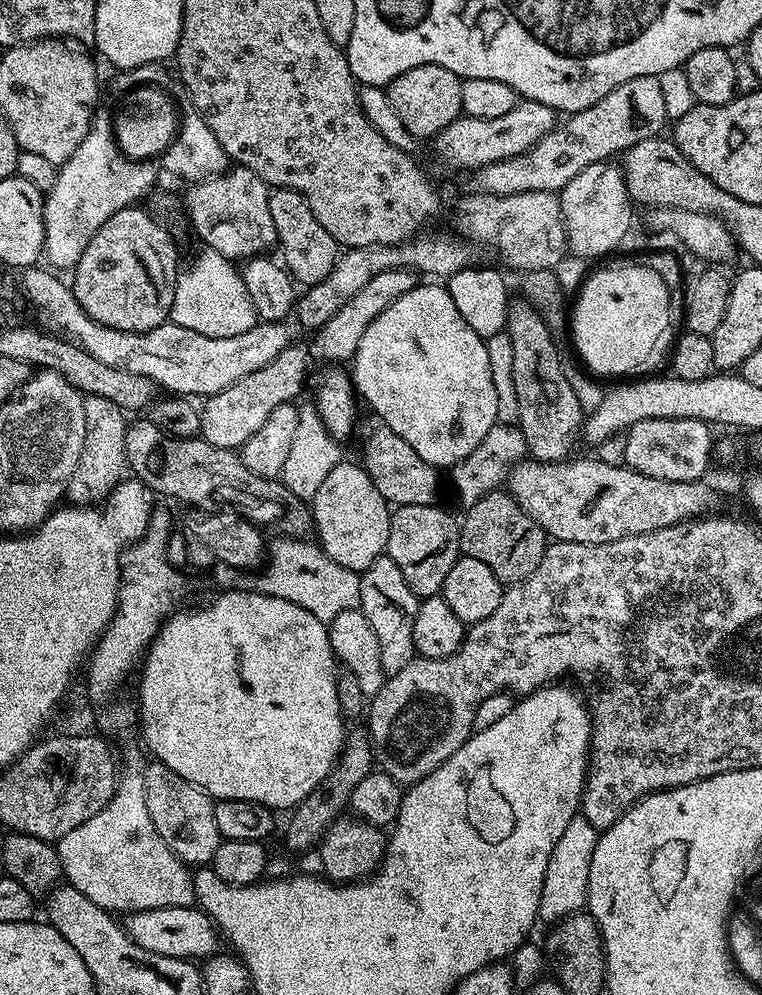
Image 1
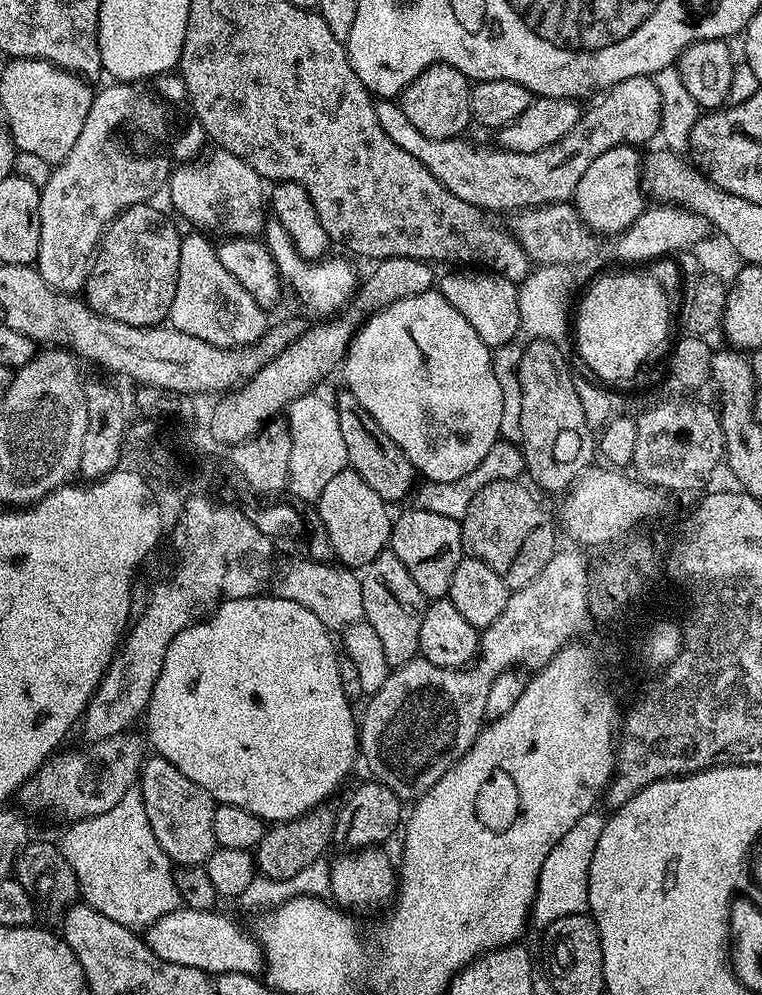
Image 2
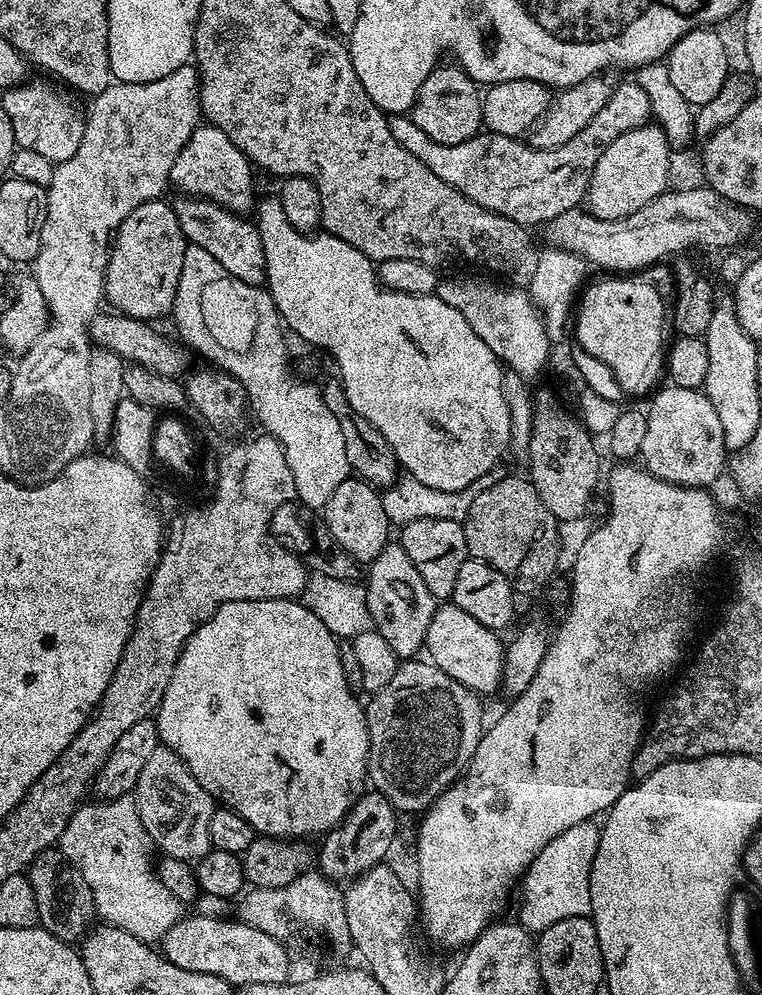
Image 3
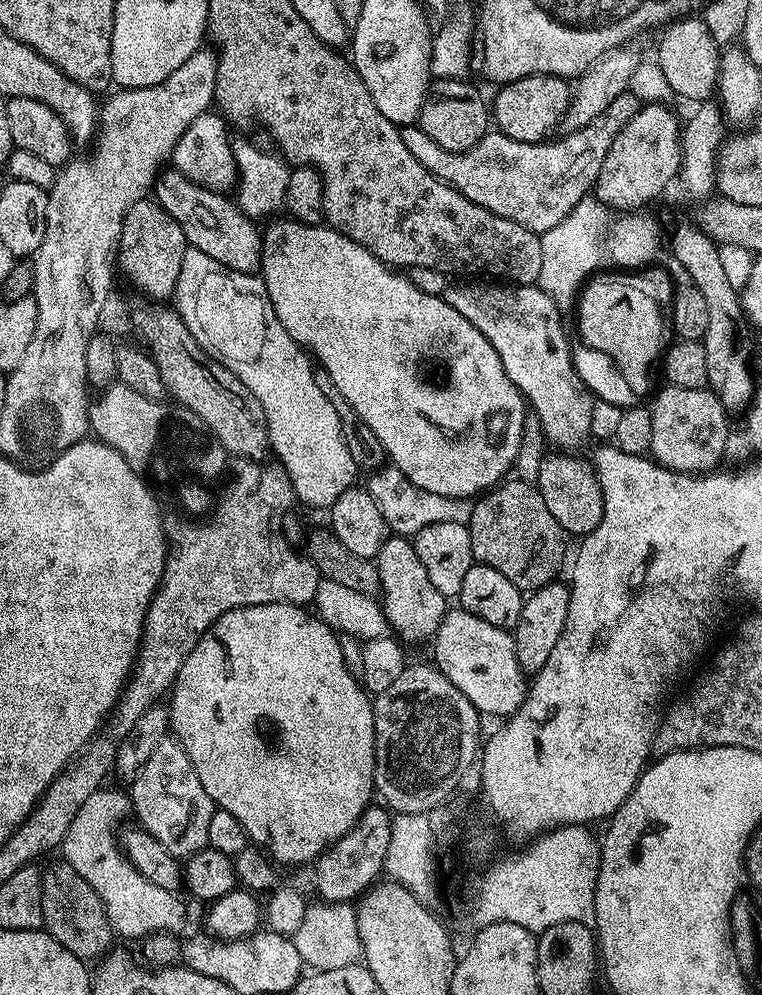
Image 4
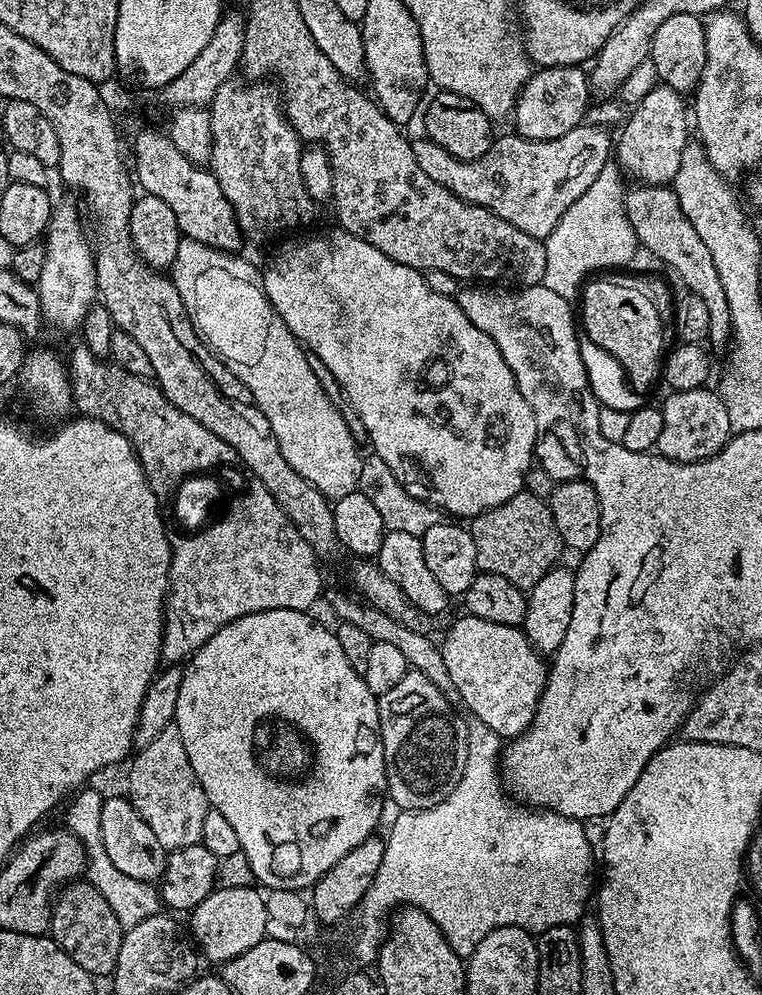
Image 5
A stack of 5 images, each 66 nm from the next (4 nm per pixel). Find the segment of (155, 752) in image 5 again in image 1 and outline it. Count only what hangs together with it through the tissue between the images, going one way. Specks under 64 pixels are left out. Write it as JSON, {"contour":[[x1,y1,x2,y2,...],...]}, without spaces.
{"contour":[[152,762,144,769,146,782,146,810,150,810,150,822,158,830,166,845,188,866,208,866,214,858,222,839,218,822,214,822,214,800,198,786,186,782,186,778,174,774,170,766]]}

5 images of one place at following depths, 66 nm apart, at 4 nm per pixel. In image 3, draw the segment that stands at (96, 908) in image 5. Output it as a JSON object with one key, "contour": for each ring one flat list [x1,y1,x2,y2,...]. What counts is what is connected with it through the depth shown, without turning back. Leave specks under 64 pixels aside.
{"contour":[[56,846,38,854,28,865,26,875,34,890,34,898,38,901,39,927,45,928,60,940,79,941,89,925,97,919,94,898,90,894,90,886,86,886,86,878,78,874,75,866]]}

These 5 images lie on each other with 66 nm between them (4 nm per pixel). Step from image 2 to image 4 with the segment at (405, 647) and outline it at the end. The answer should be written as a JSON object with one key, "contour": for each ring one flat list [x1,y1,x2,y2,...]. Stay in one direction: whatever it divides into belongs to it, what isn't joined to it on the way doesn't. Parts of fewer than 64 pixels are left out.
{"contour":[[389,535,388,541,374,559,380,579,382,609,389,629,405,641,431,641,450,604,445,596,438,594,438,590,430,582,430,577,426,575,426,569,422,567,416,553,415,543,407,536]]}

